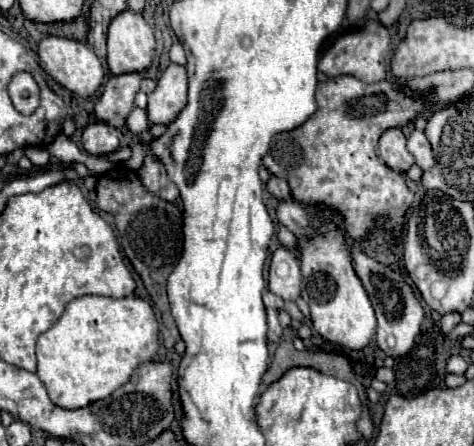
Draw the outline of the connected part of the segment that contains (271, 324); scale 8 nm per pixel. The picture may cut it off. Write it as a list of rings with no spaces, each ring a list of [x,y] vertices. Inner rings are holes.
[[[268,310],[268,340],[278,342],[280,336],[282,336],[282,326],[278,322],[278,314],[276,310]]]

